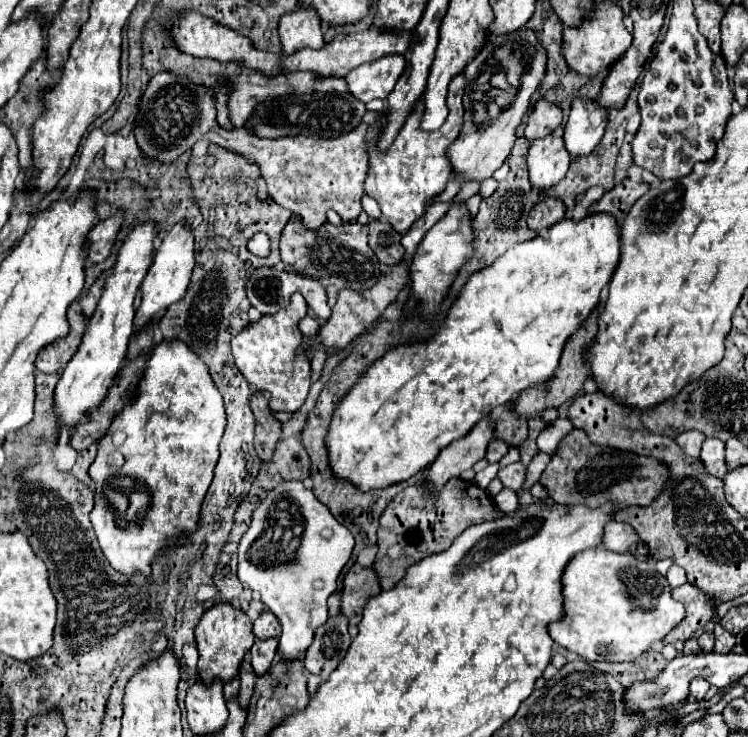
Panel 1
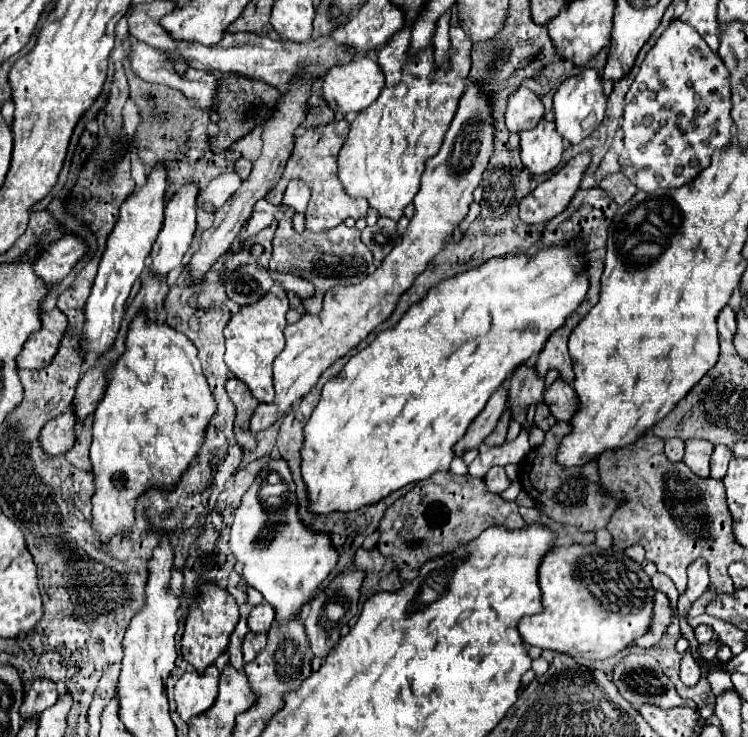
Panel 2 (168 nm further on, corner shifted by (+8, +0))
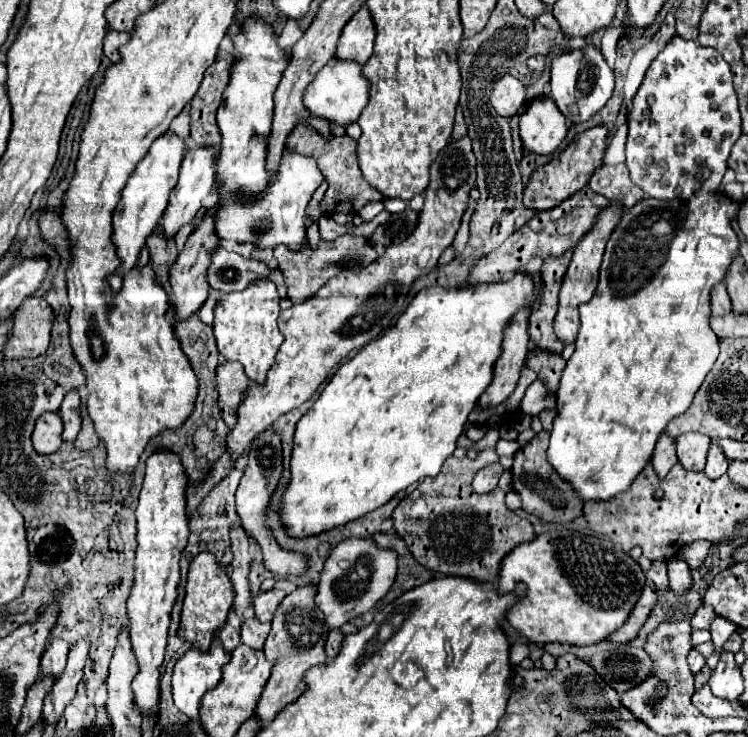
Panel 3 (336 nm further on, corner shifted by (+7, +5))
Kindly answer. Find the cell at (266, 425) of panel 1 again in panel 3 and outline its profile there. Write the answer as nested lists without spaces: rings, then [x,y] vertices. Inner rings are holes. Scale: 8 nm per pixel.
[[[223,362],[215,368],[215,388],[219,392],[221,418],[229,428],[235,426],[235,412],[239,402],[243,400],[243,390],[247,388],[249,378],[243,372],[239,362]]]

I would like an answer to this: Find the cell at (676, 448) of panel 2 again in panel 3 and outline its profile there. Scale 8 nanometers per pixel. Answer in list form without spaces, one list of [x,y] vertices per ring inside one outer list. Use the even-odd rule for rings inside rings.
[[[661,434],[657,446],[655,446],[655,452],[653,452],[653,460],[651,460],[651,466],[655,470],[655,474],[659,478],[665,478],[667,472],[677,464],[677,456],[675,456],[675,444],[673,444],[673,438],[667,436],[667,434]]]

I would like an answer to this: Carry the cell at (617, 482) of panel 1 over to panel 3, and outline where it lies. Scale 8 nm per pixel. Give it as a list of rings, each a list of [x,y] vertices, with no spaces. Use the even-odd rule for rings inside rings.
[[[543,430],[539,434],[535,434],[535,438],[515,454],[513,468],[511,468],[511,486],[521,496],[521,508],[527,514],[541,518],[543,522],[567,524],[573,518],[581,516],[583,502],[577,496],[577,492],[571,488],[571,484],[565,482],[563,478],[559,478],[557,472],[547,462],[547,456],[545,456],[547,444],[549,444],[549,432]]]

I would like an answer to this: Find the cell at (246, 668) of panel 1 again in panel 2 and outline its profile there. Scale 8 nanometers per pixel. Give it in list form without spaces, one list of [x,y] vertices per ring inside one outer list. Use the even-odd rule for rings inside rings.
[[[240,619],[240,623],[236,625],[232,637],[230,637],[230,645],[228,645],[228,655],[230,655],[230,665],[234,669],[244,669],[244,661],[242,661],[242,639],[248,633],[246,627],[246,619]]]

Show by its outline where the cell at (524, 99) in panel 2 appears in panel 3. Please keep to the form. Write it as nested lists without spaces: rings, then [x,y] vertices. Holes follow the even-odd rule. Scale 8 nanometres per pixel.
[[[511,74],[501,76],[491,90],[491,106],[499,116],[513,116],[525,104],[525,86]]]

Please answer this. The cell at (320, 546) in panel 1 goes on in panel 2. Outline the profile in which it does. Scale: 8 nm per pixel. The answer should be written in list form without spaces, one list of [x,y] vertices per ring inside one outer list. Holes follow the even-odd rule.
[[[280,457],[258,473],[256,481],[242,497],[228,545],[238,561],[242,579],[258,589],[264,601],[274,607],[278,623],[300,617],[302,607],[314,599],[318,587],[338,563],[338,551],[330,545],[330,535],[314,531],[300,519],[296,485],[286,461]]]

